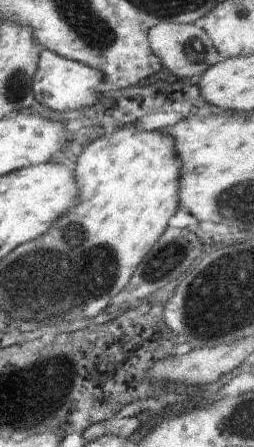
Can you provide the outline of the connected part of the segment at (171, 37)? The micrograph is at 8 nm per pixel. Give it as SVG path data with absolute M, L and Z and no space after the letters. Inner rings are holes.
M159 23L148 30L148 39L153 52L160 58L162 66L170 70L173 78L202 76L209 67L225 59L215 48L205 29L201 28L199 24Z

